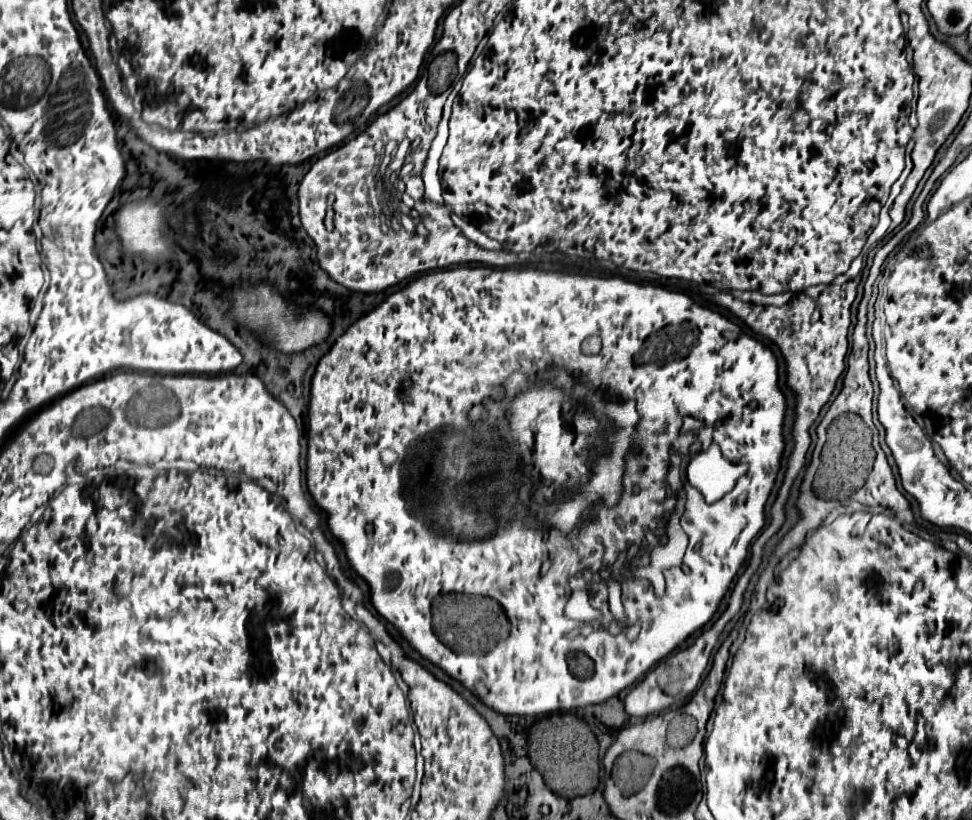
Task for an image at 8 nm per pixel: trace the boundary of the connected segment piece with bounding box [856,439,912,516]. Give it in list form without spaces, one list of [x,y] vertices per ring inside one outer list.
[[[872,439],[872,446],[876,451],[876,464],[860,492],[856,492],[856,502],[862,506],[886,506],[900,514],[912,514],[910,504],[904,498],[904,494],[896,488],[894,474],[886,462],[886,455],[880,446],[879,439]]]

